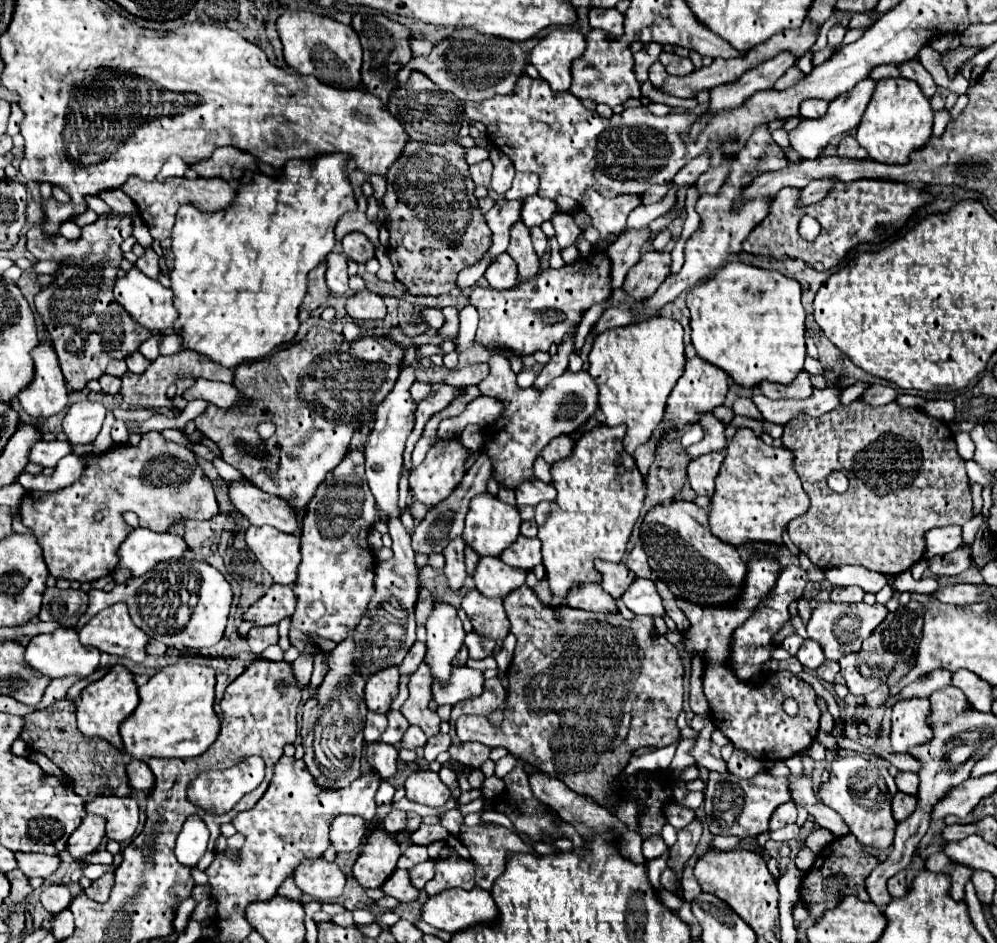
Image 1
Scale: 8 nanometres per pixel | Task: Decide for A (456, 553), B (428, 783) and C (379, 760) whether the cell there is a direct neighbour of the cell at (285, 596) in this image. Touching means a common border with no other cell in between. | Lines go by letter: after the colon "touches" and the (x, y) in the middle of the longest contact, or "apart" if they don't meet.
A: apart
B: apart
C: apart

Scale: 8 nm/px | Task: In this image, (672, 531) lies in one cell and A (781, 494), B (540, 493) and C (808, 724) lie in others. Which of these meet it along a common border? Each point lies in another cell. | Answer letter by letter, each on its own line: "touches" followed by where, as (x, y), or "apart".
A: touches (715, 534)
B: apart
C: touches (713, 602)

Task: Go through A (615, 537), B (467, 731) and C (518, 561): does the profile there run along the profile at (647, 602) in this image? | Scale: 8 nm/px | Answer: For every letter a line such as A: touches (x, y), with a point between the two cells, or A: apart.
A: apart
B: touches (644, 614)
C: apart

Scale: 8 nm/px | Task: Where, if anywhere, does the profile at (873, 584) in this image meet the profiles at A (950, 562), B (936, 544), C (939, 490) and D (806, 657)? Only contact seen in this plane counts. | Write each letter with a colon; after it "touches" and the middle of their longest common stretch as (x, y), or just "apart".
A: apart
B: apart
C: touches (857, 565)
D: apart

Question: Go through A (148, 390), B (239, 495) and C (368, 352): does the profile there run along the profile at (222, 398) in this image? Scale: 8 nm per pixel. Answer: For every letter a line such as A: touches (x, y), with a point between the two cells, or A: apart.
A: touches (213, 380)
B: apart
C: touches (232, 405)

